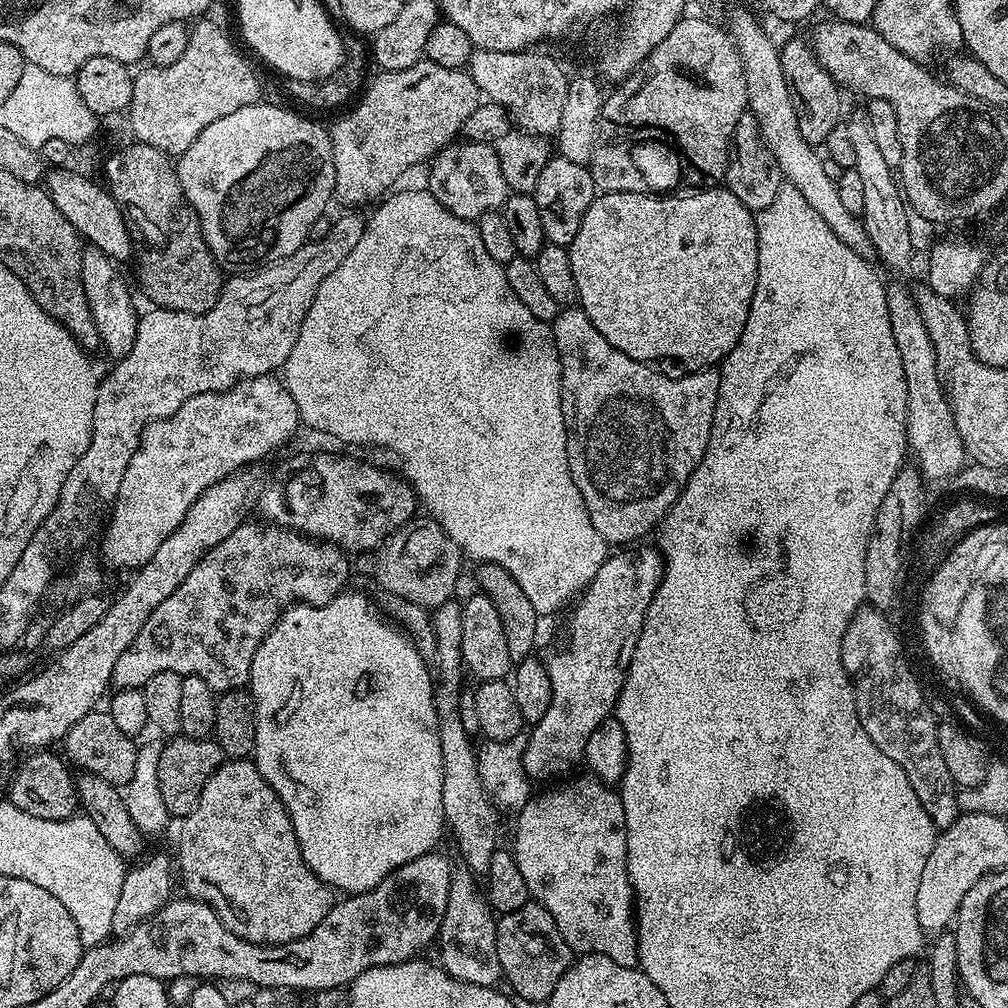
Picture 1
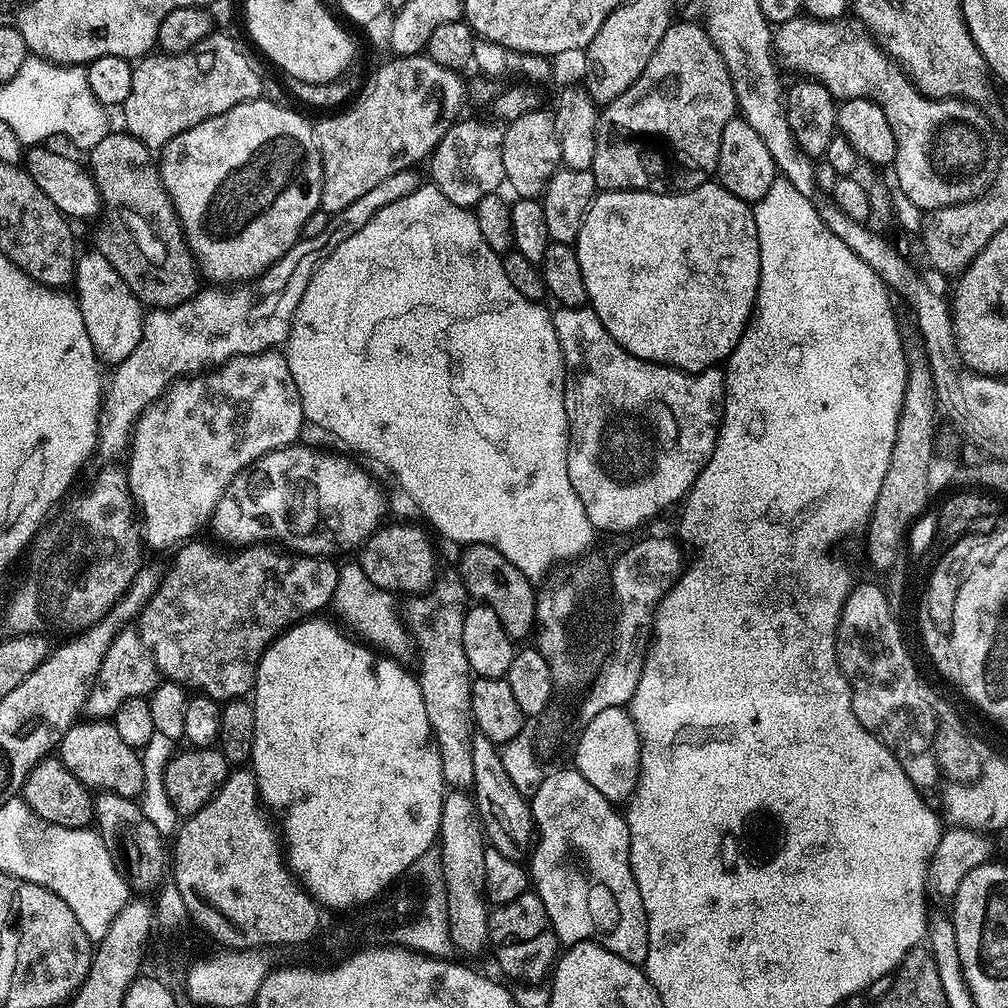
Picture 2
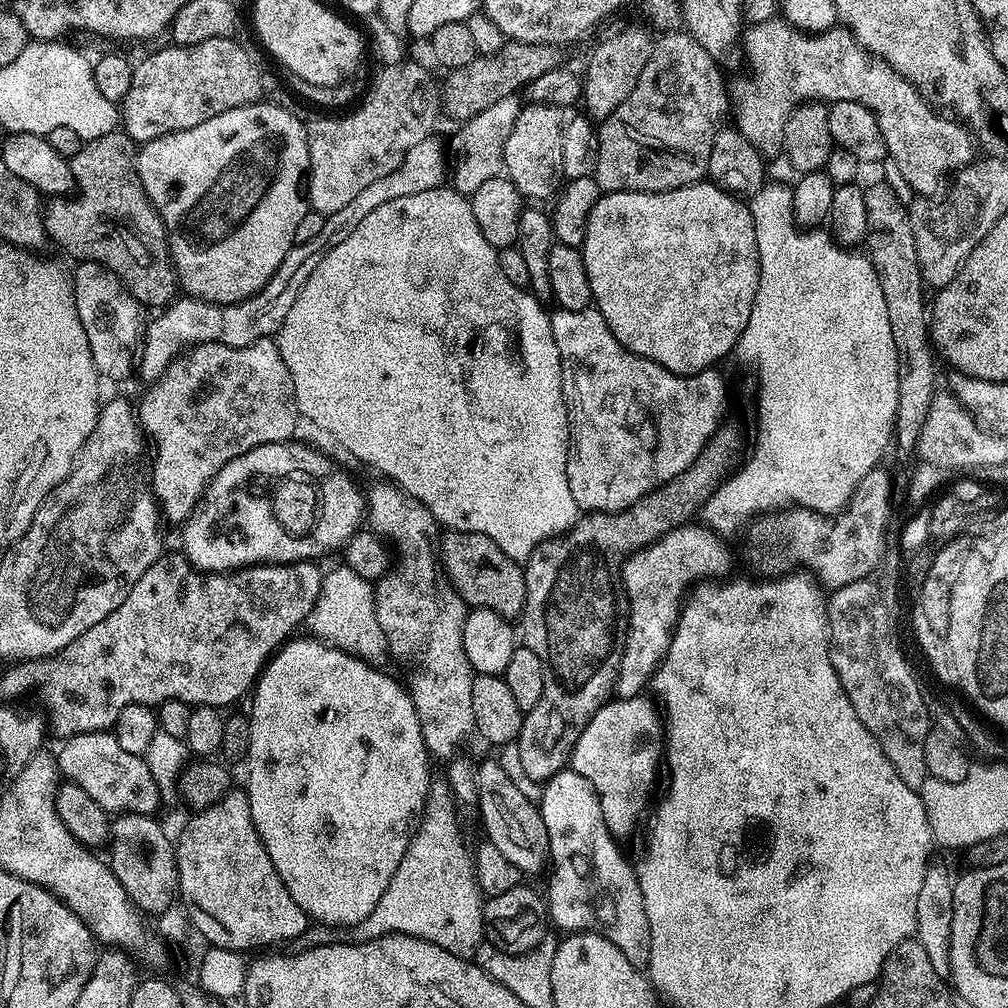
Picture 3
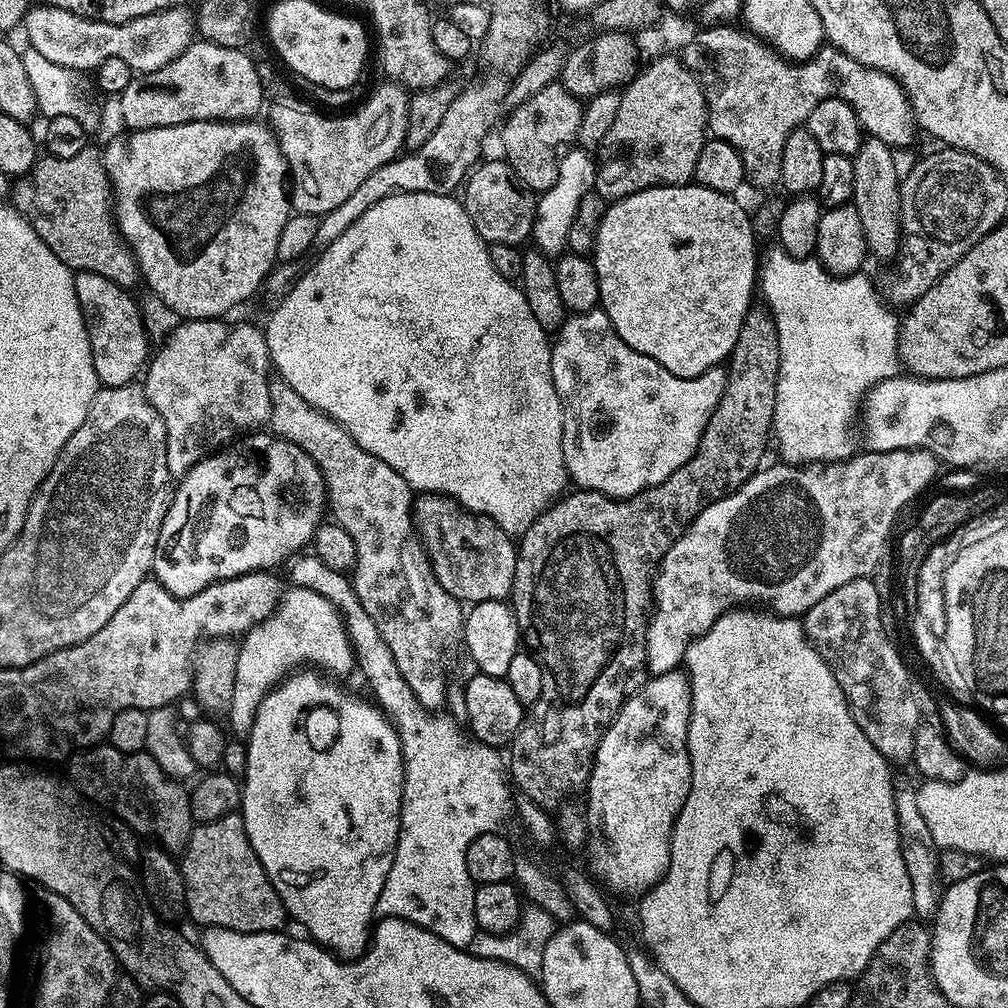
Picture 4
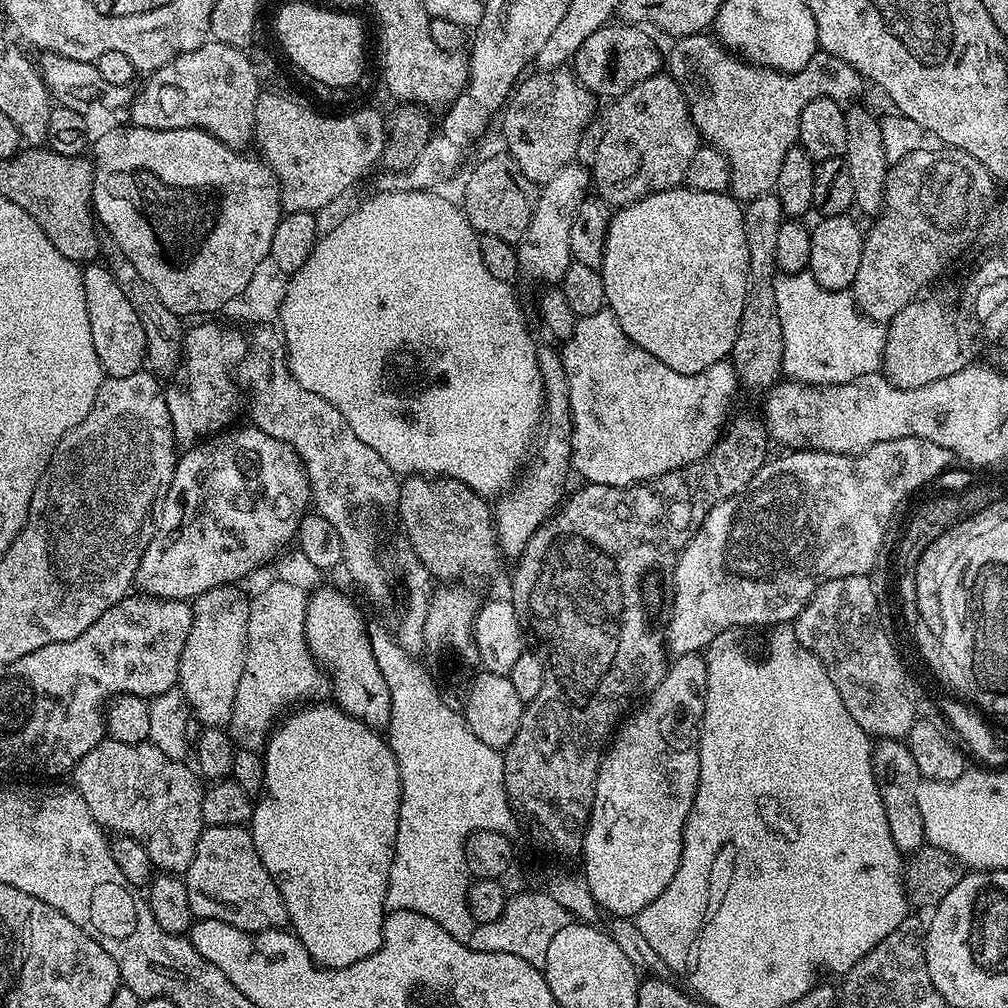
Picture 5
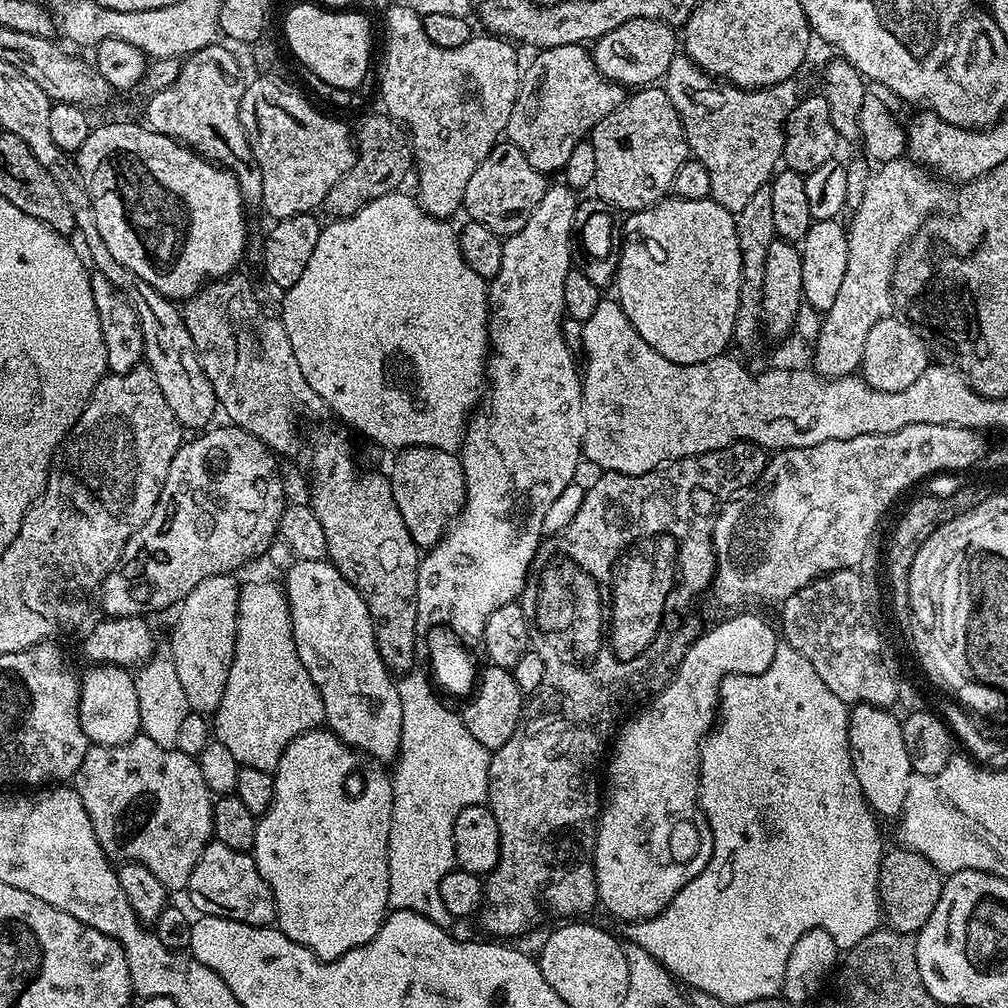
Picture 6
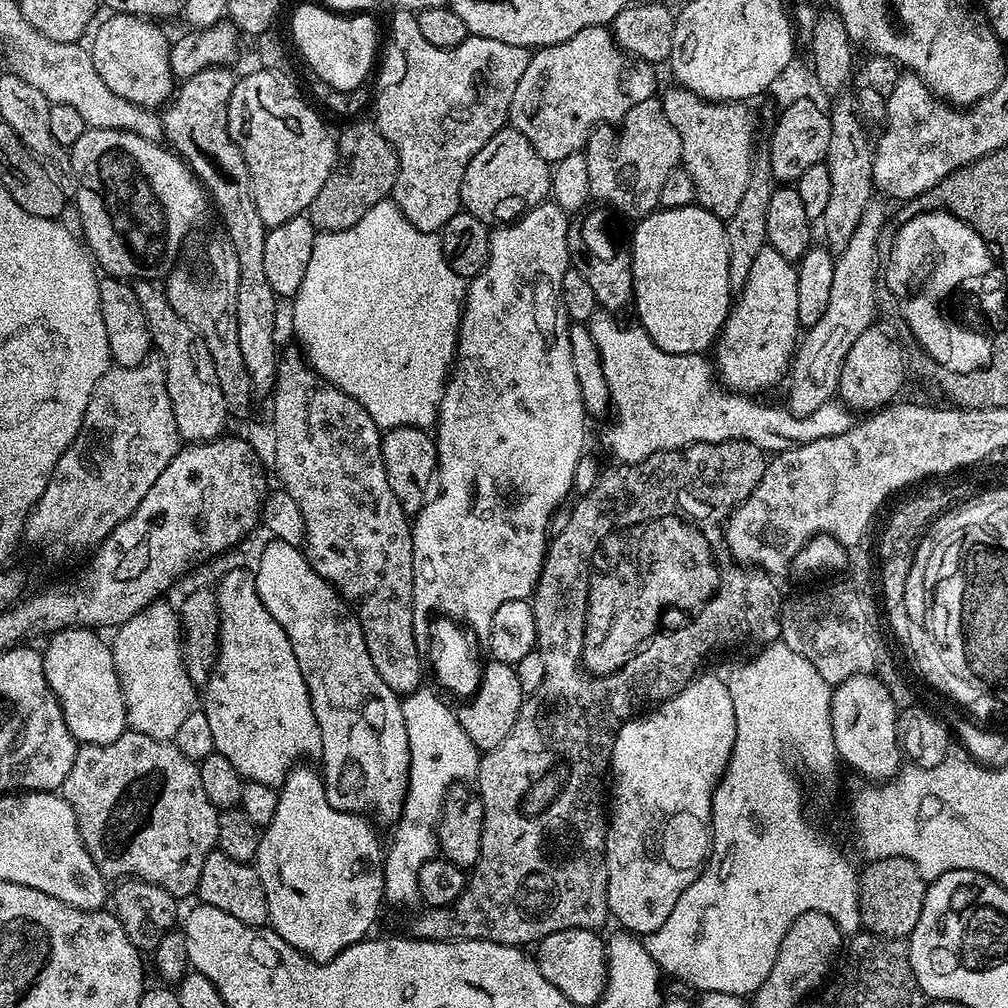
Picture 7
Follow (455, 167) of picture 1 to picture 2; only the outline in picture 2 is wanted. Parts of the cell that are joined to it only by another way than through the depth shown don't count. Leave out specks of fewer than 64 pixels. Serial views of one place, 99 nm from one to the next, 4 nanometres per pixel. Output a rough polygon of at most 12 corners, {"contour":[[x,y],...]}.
{"contour":[[457,119],[430,157],[431,183],[472,208],[499,193],[504,128]]}

